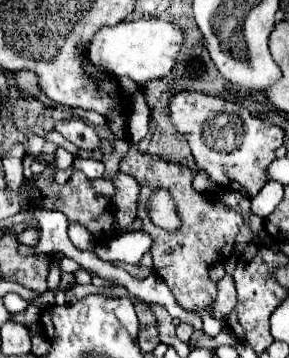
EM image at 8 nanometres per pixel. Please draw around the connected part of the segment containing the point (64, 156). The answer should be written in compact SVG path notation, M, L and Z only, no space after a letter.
M58 148L54 153L54 164L59 170L70 168L74 162L74 156L66 148Z

